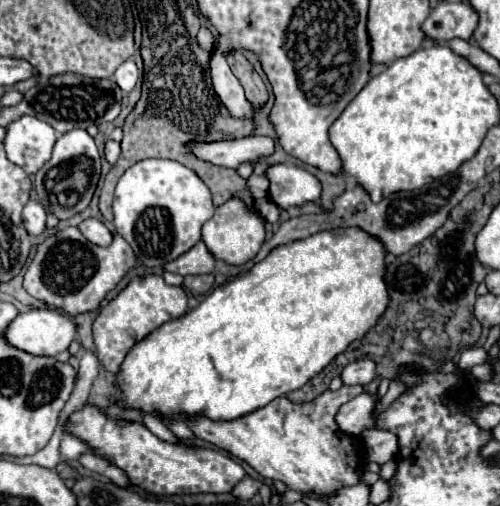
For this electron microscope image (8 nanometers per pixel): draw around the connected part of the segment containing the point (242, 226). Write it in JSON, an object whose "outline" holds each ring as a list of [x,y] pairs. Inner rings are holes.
{"outline":[[[230,199],[224,205],[220,205],[210,221],[204,223],[202,227],[202,241],[206,243],[208,251],[218,259],[228,265],[244,265],[246,261],[254,259],[258,249],[264,243],[264,219],[248,209],[240,199]]]}

